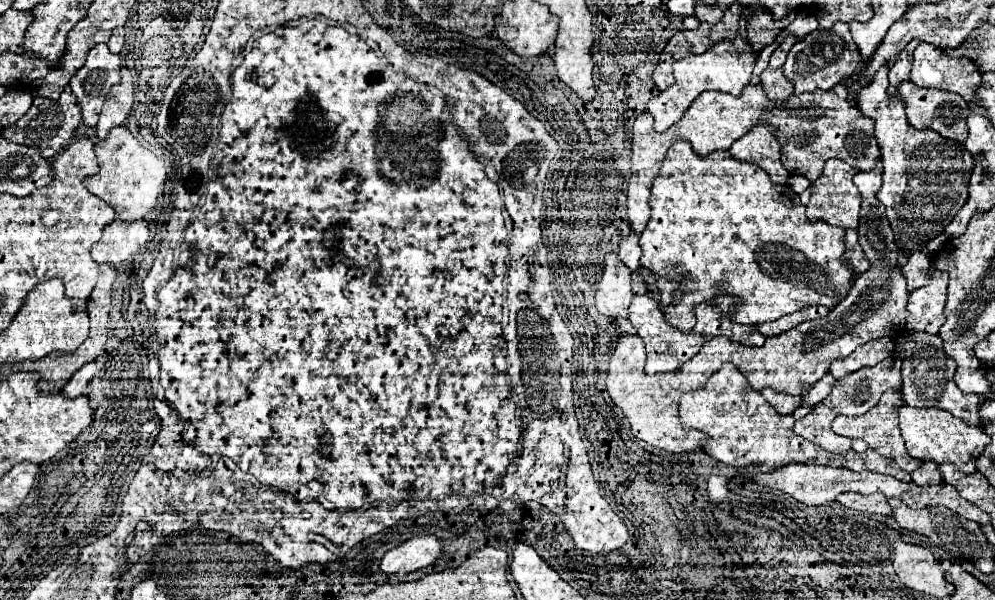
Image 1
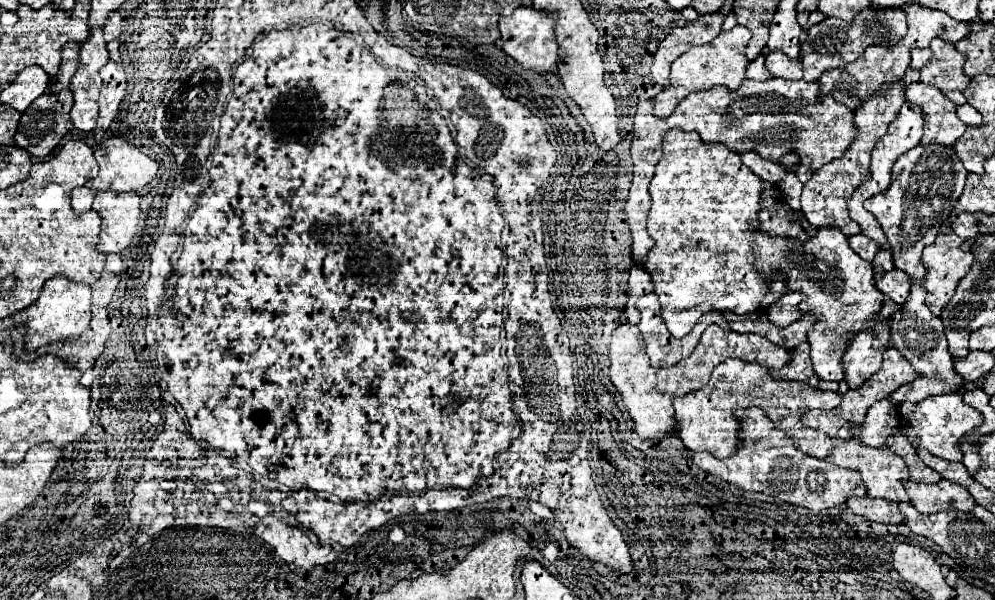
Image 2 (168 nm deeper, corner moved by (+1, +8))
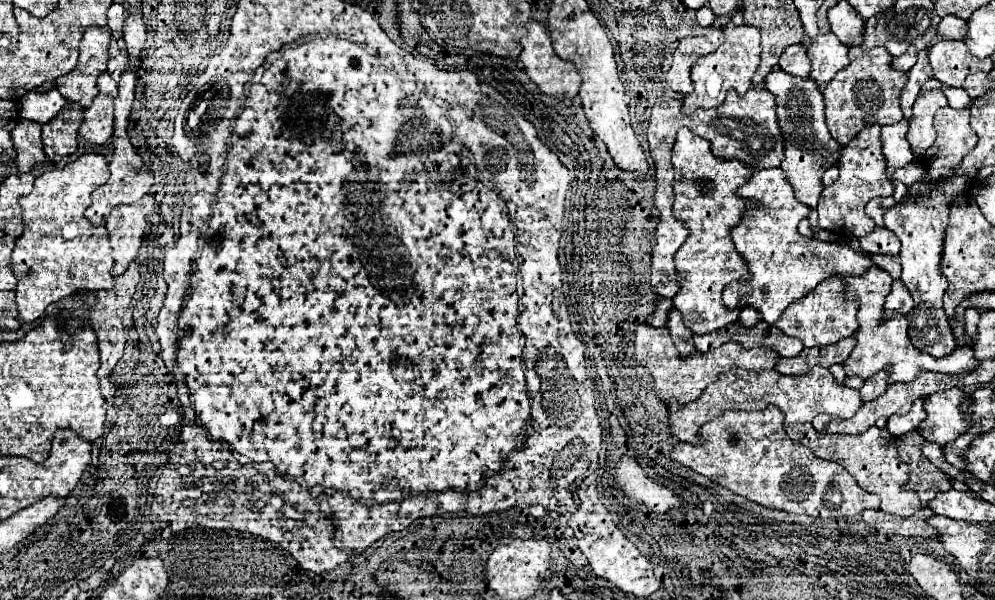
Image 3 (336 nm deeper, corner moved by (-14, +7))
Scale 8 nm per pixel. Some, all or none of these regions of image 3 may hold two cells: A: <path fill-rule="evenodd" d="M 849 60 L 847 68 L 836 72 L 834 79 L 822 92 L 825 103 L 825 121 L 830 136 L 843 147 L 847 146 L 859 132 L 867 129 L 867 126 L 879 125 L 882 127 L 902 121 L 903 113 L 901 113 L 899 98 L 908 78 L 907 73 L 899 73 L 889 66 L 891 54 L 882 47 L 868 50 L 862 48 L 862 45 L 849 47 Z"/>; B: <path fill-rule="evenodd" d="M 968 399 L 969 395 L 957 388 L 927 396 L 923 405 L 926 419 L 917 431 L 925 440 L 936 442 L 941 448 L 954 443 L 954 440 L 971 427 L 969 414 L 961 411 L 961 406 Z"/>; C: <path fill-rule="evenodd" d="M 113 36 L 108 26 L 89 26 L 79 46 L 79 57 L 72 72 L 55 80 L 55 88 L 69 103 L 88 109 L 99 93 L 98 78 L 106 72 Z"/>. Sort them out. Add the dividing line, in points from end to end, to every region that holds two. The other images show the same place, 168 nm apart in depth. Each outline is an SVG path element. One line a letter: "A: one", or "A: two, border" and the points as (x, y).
A: one
B: one
C: one

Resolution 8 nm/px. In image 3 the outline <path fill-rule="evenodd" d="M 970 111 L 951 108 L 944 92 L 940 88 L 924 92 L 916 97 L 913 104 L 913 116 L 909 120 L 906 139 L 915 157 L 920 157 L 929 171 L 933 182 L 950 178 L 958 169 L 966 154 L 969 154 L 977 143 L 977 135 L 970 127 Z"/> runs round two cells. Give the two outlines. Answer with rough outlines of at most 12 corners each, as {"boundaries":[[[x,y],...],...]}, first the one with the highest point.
{"boundaries":[[[940,88],[916,97],[906,139],[915,157],[936,138],[934,115],[948,105]],[[968,108],[936,111],[922,159],[933,182],[976,146]]]}

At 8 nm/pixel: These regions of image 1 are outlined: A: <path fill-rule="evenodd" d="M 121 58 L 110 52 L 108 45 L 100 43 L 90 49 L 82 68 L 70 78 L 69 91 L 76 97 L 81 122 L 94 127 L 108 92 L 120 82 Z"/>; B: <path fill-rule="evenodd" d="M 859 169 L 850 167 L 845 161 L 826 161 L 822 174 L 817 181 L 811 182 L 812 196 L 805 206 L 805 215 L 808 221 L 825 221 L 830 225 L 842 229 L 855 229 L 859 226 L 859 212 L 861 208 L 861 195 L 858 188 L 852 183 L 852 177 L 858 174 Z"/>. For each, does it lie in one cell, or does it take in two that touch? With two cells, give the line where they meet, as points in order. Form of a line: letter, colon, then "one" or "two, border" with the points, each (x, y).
A: one
B: one

